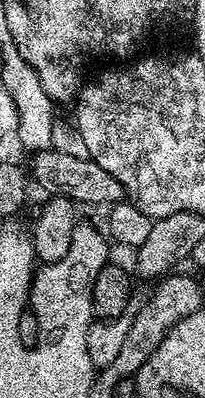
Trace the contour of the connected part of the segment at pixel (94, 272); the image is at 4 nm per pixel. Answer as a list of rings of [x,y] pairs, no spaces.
[[[78,225],[71,237],[71,249],[59,261],[38,266],[34,278],[35,303],[41,307],[41,317],[39,317],[39,327],[73,327],[73,319],[85,319],[85,323],[90,326],[95,322],[93,313],[93,286],[99,277],[99,273],[110,262],[109,247],[111,243],[108,238],[97,227],[85,227]]]

